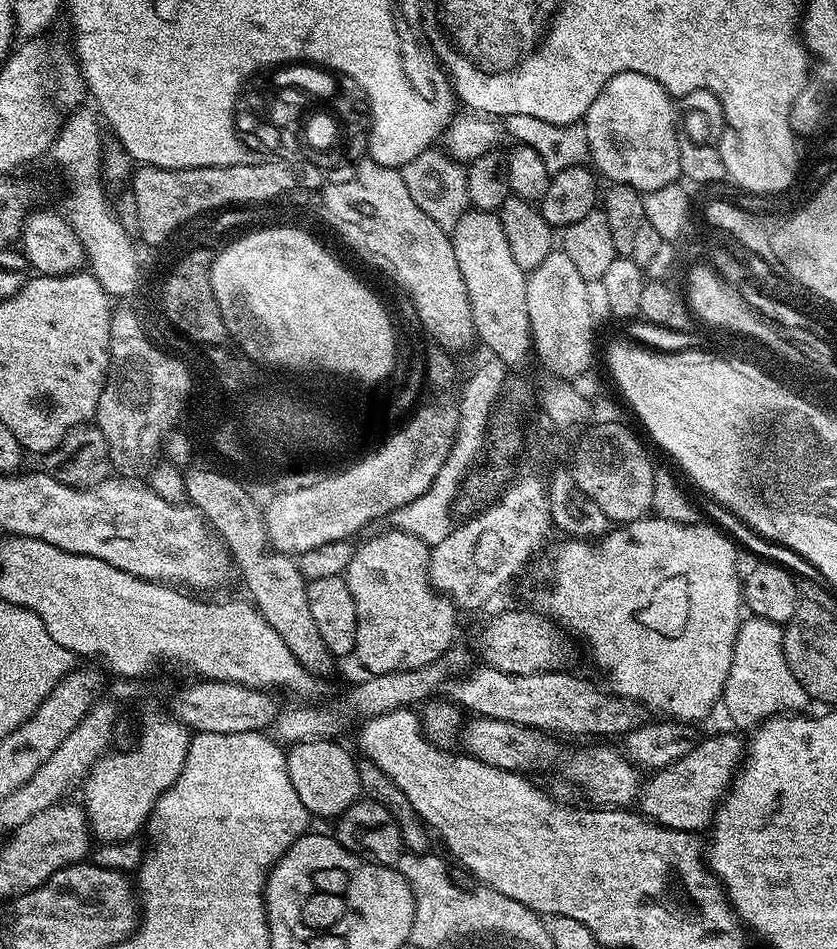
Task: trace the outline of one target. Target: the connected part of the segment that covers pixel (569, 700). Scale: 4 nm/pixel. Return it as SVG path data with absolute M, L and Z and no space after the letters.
M487 666L479 667L473 667L459 679L449 679L448 684L445 683L442 688L447 699L455 702L461 709L470 708L470 712L478 716L514 722L523 728L534 728L545 734L569 732L572 736L588 736L584 738L619 737L639 728L646 720L645 709L636 701L609 694L603 687L595 688L590 681L575 676L569 670L506 674Z

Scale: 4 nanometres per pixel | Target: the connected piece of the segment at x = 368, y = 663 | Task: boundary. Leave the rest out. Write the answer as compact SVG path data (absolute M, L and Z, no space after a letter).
M387 530L381 536L372 536L365 542L361 548L357 547L353 551L350 562L348 563L348 571L346 579L348 582L348 589L356 603L356 651L354 653L355 659L360 659L360 664L365 668L365 673L371 674L376 678L388 678L393 674L412 674L415 668L424 668L427 664L432 664L443 657L444 651L453 647L456 636L456 614L458 608L452 601L444 595L443 592L436 591L432 586L431 578L428 576L429 567L429 545L422 543L414 534L410 532L399 532L397 530Z

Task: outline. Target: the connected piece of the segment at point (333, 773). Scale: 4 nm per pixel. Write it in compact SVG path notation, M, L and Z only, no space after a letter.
M335 739L302 741L291 745L286 752L286 770L302 806L306 806L309 817L340 816L361 795L357 761Z

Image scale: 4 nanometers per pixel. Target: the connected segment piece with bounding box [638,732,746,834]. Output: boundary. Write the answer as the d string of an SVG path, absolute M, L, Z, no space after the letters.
M724 732L721 736L712 736L709 740L704 740L701 744L698 742L692 744L690 754L686 754L682 758L678 758L678 762L674 762L670 766L661 768L651 773L652 781L645 783L641 787L638 797L639 811L643 813L649 820L653 820L656 824L661 824L663 828L673 828L679 832L699 833L699 828L707 829L712 823L712 818L716 814L716 809L724 793L728 791L734 777L738 772L738 765L741 763L742 757L746 752L746 744L742 739L731 736L730 733Z

